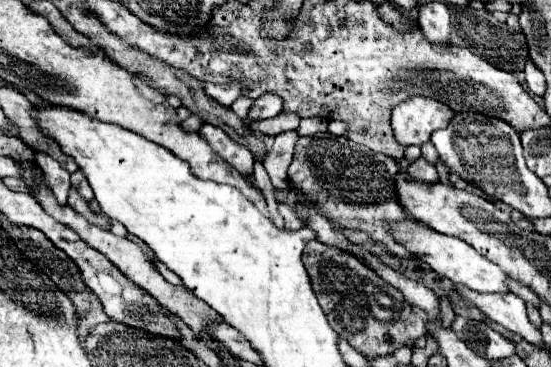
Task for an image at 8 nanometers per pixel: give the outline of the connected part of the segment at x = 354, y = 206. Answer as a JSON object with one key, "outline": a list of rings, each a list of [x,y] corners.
{"outline":[[[317,133],[311,137],[299,137],[297,145],[295,145],[295,155],[293,155],[293,163],[287,171],[289,175],[289,183],[299,189],[301,193],[305,193],[307,197],[311,197],[311,201],[325,213],[329,215],[335,223],[343,225],[345,229],[359,229],[365,231],[375,243],[385,245],[385,249],[389,251],[389,255],[397,257],[397,259],[415,259],[413,253],[409,253],[399,241],[393,241],[393,235],[389,231],[391,225],[401,223],[401,221],[413,221],[403,205],[397,199],[397,189],[395,189],[395,179],[399,175],[399,165],[381,153],[373,153],[371,149],[365,149],[365,145],[353,143],[347,137],[337,137],[331,133]]]}

